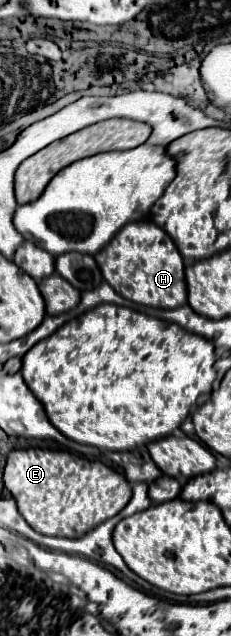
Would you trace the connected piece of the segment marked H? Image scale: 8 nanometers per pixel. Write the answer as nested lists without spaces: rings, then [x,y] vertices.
[[[134,221],[124,225],[114,239],[94,255],[94,259],[98,261],[102,275],[112,289],[128,301],[158,309],[176,309],[188,301],[184,259],[178,253],[172,237],[152,221]]]

